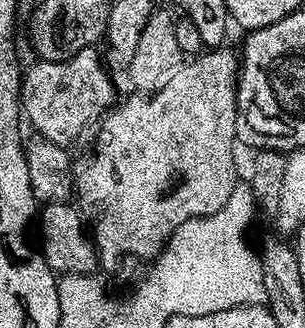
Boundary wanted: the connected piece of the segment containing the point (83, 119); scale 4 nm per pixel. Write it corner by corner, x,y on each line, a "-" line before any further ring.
87,46
67,60
35,61
28,71
26,68
21,79
21,111
26,122
28,119
35,126
34,134
71,145
86,127
94,128
107,114
116,98
115,87
97,51
94,46

